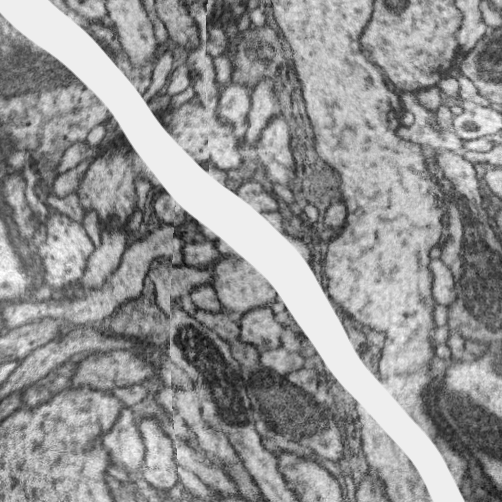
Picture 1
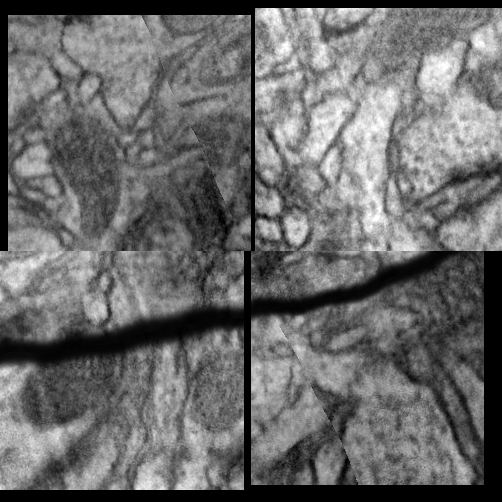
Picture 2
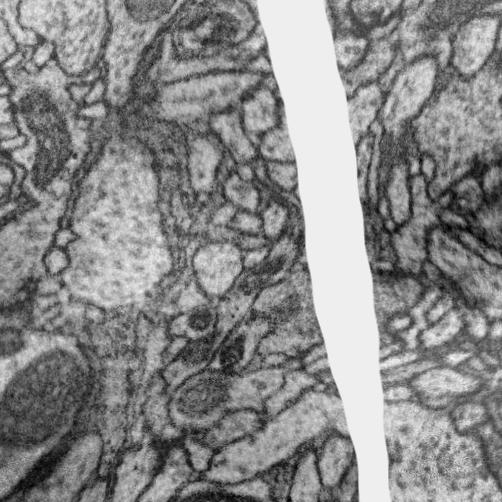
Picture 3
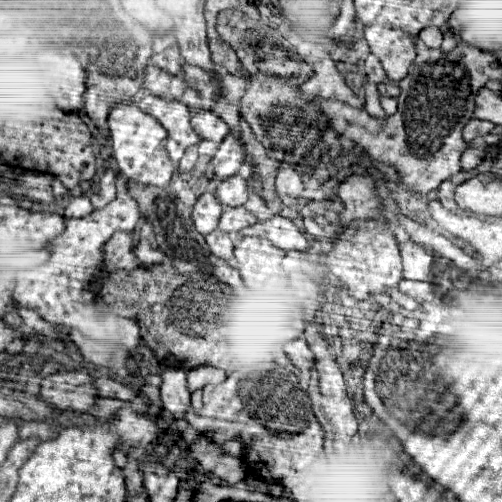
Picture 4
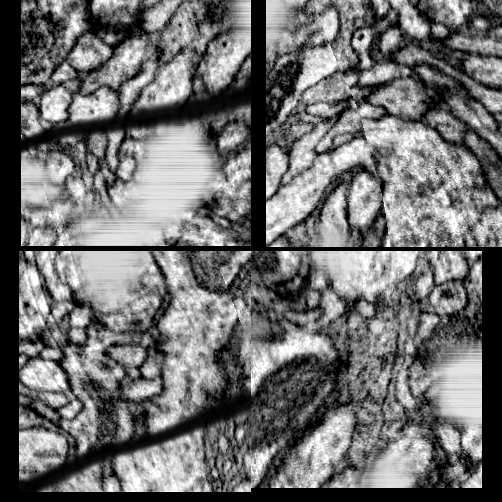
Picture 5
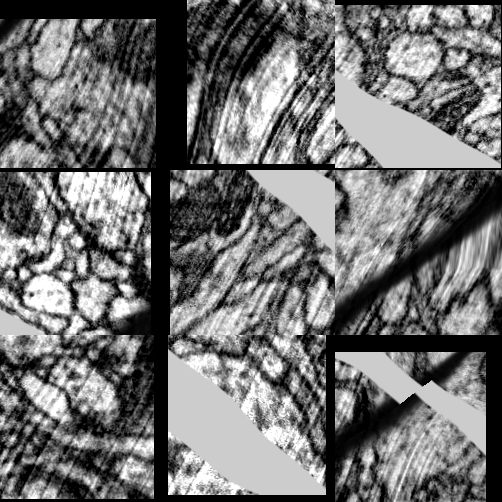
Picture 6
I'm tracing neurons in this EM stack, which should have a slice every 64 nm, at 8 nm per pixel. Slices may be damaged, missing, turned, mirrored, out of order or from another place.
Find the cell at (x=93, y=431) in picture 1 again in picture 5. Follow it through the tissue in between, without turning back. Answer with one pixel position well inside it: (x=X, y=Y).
(x=440, y=239)

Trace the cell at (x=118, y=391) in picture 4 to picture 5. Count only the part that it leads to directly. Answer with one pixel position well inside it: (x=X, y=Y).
(x=367, y=111)

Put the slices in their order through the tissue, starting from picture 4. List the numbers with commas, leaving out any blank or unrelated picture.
4, 2, 3, 5, 6, 1

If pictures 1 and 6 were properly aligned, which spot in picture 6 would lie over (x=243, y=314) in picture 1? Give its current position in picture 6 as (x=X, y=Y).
(x=419, y=79)

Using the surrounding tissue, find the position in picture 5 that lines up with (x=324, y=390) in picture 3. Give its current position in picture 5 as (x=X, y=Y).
(x=358, y=135)

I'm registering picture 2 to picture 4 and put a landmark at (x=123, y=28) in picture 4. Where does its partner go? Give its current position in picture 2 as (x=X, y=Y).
(x=375, y=29)

